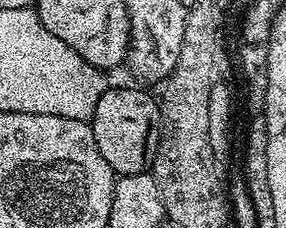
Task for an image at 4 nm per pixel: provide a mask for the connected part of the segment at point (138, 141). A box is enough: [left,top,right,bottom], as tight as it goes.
[90,87,160,175]

